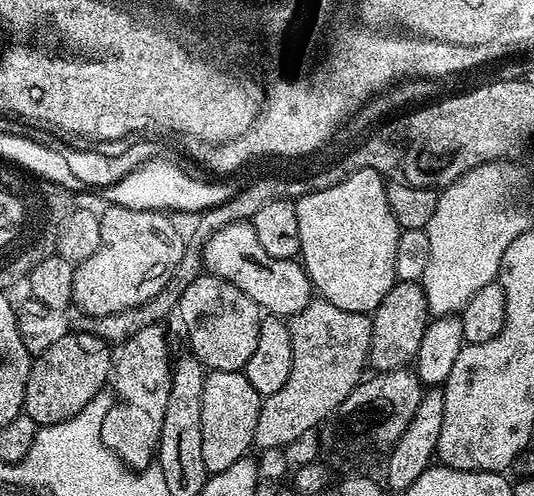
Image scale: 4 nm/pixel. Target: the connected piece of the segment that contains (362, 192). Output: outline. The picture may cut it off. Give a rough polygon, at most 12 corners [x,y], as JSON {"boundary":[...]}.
{"boundary":[[363,168],[295,201],[299,259],[338,310],[396,285],[401,227]]}

